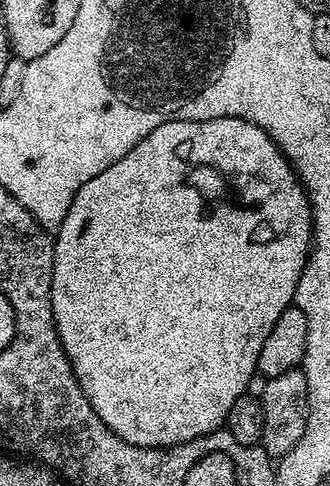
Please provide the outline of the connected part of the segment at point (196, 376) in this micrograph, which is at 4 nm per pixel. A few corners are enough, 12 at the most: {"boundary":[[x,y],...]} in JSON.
{"boundary":[[243,117],[161,123],[54,234],[93,411],[215,432],[311,256]]}

